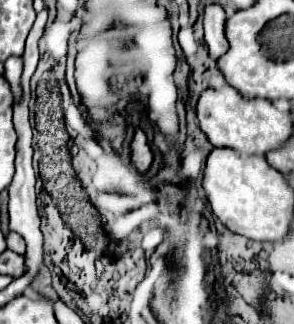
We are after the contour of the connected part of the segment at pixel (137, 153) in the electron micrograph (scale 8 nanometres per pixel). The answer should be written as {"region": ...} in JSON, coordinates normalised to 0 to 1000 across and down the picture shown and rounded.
{"region":[[[463,398],[456,435],[449,435],[449,497],[476,534],[490,534],[517,503],[517,466],[503,454],[490,404],[476,404],[476,398]]]}

